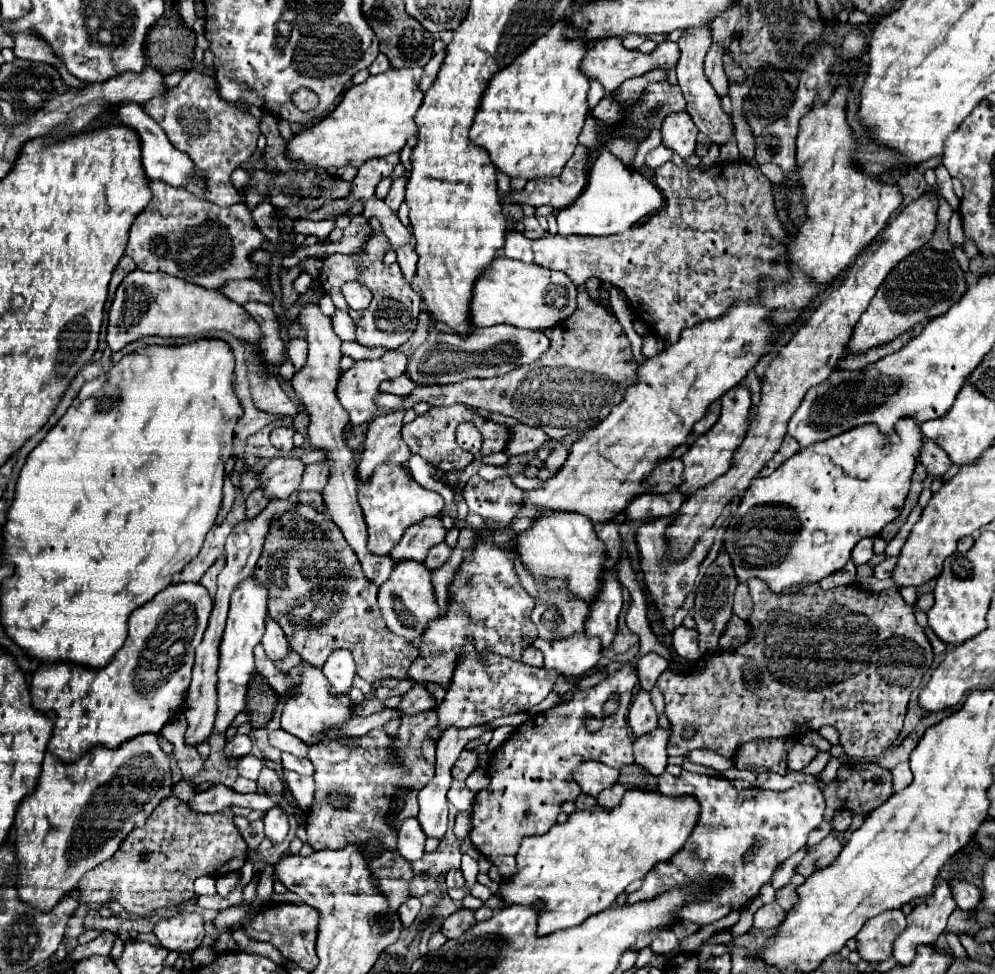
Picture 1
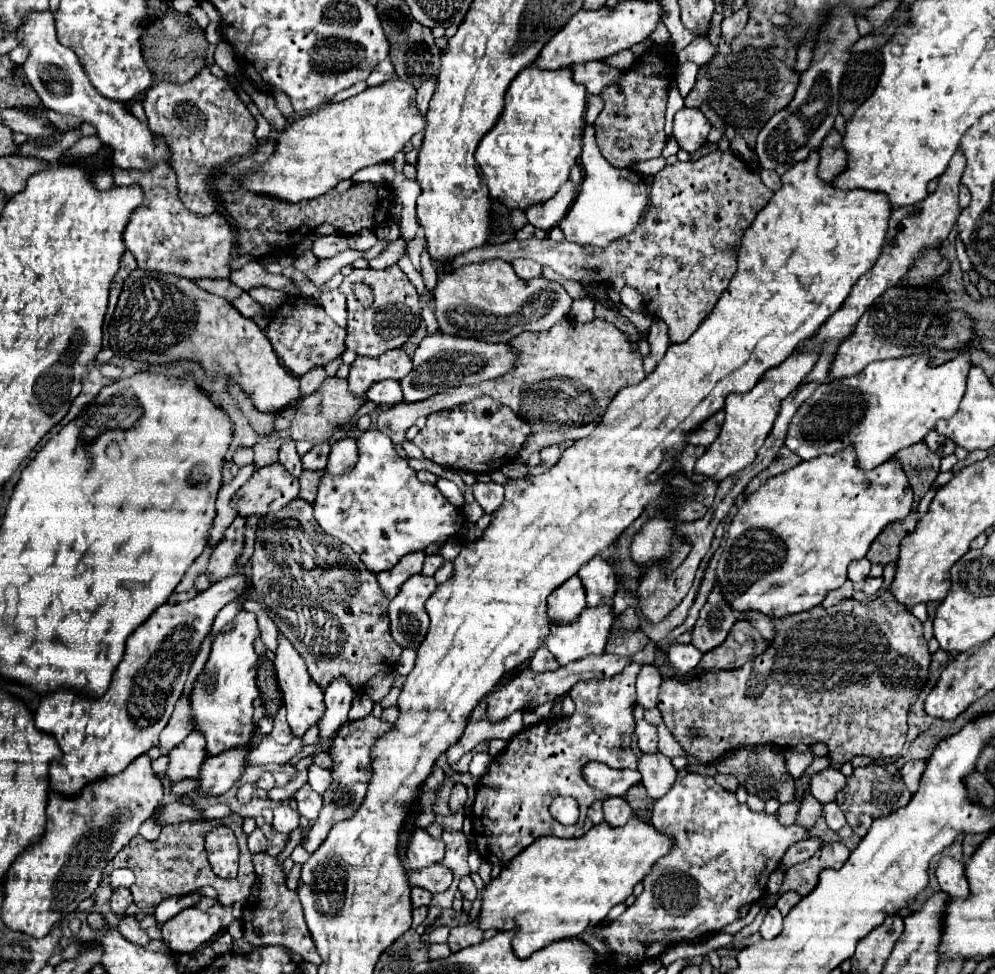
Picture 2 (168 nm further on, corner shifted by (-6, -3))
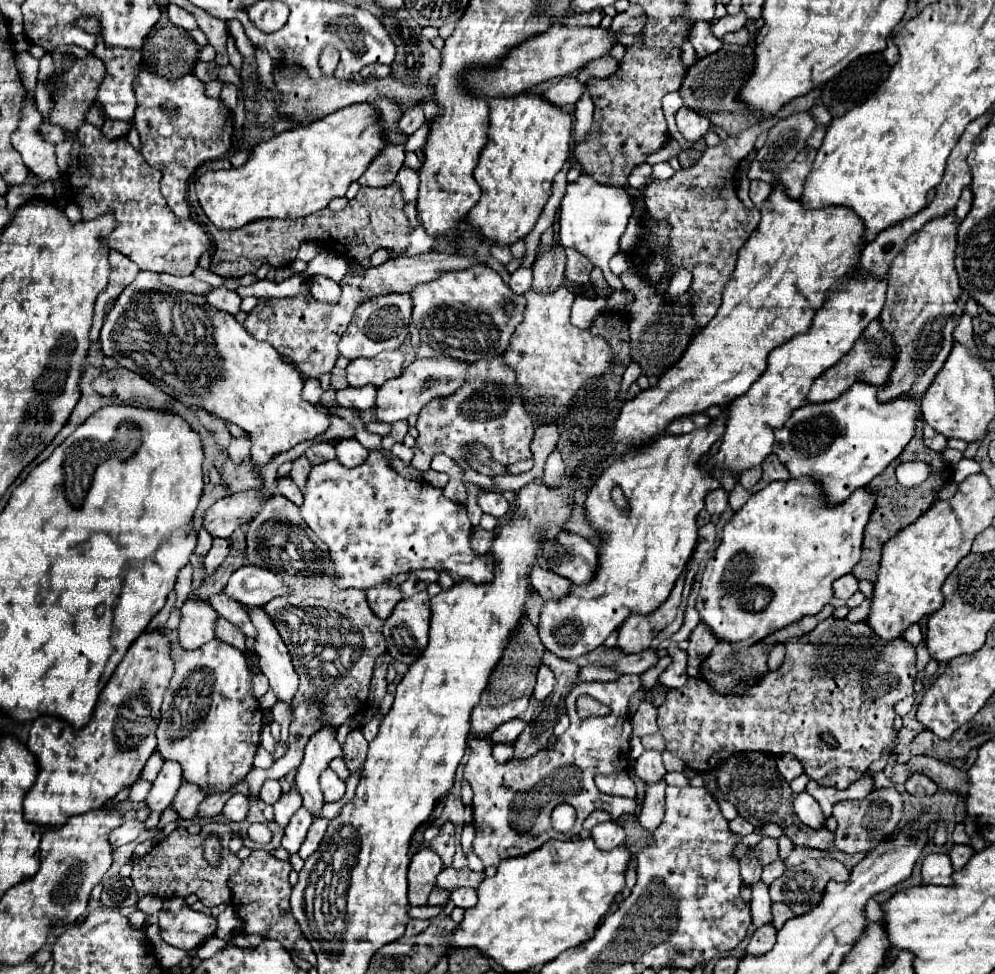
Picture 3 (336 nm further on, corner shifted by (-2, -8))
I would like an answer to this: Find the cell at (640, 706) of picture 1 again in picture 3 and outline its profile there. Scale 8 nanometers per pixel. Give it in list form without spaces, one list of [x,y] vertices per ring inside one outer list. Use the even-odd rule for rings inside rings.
[[[644,751],[632,765],[632,773],[642,779],[646,785],[664,781],[666,769],[662,765],[662,757],[658,751]]]

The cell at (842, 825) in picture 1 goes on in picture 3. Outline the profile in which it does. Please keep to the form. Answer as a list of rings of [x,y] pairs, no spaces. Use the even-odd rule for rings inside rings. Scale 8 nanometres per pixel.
[[[802,791],[802,793],[798,793],[798,795],[794,797],[794,813],[796,813],[796,817],[798,817],[804,825],[808,825],[808,827],[812,827],[812,829],[824,827],[822,809],[820,809],[820,805],[818,805],[806,791]]]

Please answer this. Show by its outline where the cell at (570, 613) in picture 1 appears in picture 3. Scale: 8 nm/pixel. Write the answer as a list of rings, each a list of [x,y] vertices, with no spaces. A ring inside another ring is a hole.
[[[536,565],[530,573],[530,585],[536,589],[536,593],[546,599],[558,599],[564,597],[570,591],[570,581],[556,575],[550,569],[544,569],[542,565]]]

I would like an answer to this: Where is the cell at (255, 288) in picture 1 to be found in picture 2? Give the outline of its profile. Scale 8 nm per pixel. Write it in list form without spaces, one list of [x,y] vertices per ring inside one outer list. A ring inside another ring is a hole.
[[[198,280],[196,284],[198,284],[200,288],[212,292],[212,294],[216,294],[216,296],[226,298],[226,300],[234,300],[234,298],[238,298],[238,296],[244,294],[244,290],[238,288],[238,286],[236,286],[234,282],[230,282],[230,280]]]

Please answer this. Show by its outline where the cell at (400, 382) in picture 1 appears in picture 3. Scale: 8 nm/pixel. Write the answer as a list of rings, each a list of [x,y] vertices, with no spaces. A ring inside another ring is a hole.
[[[364,385],[364,387],[346,387],[342,391],[336,391],[336,403],[342,407],[352,407],[358,411],[366,411],[374,407],[374,397],[376,397],[376,389],[372,385]]]

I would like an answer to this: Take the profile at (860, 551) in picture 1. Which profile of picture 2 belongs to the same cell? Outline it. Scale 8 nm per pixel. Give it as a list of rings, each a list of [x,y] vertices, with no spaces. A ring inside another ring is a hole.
[[[862,558],[862,560],[854,560],[850,562],[850,568],[848,568],[848,578],[852,582],[860,582],[864,580],[868,574],[870,574],[870,560],[868,558]]]

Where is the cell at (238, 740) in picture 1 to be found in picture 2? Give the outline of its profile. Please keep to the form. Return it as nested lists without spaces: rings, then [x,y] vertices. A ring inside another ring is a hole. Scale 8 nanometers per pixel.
[[[230,748],[218,756],[208,756],[200,772],[200,792],[226,794],[242,776],[250,748]]]

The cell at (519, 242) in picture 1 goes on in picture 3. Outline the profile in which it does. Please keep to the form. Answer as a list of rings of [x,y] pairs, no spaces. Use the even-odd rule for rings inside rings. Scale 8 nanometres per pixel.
[[[518,267],[516,273],[512,273],[510,277],[510,289],[516,293],[516,295],[524,295],[526,291],[530,291],[532,287],[532,277],[530,277],[530,269],[524,269],[524,267]]]

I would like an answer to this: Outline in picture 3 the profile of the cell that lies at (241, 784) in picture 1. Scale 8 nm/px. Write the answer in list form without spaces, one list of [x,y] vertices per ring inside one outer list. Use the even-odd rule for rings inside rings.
[[[234,793],[222,809],[222,815],[228,821],[244,821],[246,813],[248,813],[248,799],[242,793]]]

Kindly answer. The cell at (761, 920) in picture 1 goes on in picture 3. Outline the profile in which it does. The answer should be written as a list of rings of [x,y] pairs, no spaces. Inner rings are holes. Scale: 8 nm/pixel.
[[[764,925],[764,927],[758,927],[746,947],[746,955],[764,955],[768,953],[776,943],[776,929],[774,925]]]

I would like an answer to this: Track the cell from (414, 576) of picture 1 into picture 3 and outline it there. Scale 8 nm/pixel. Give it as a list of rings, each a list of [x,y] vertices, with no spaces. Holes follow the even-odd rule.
[[[426,591],[416,593],[410,601],[400,601],[384,621],[388,653],[402,663],[414,663],[428,645],[430,597]]]

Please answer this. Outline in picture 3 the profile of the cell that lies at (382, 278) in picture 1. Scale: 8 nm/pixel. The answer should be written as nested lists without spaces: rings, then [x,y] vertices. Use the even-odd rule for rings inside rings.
[[[392,293],[392,295],[372,297],[370,301],[364,301],[356,309],[346,333],[342,335],[342,339],[338,343],[338,351],[346,359],[374,357],[382,351],[398,349],[404,343],[404,339],[408,337],[408,333],[410,333],[410,295]]]

